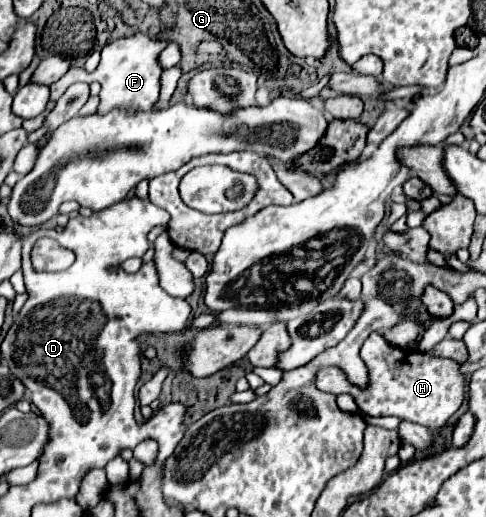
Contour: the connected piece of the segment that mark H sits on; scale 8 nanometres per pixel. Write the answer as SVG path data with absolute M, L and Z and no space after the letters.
M372 333L362 349L360 357L364 359L370 371L370 387L366 391L356 389L346 381L346 375L338 367L324 367L316 375L316 387L326 393L350 393L358 409L370 417L396 415L400 419L430 427L434 431L442 429L446 421L460 409L468 391L468 377L460 371L460 363L448 357L430 357L424 351L392 347L380 333Z

